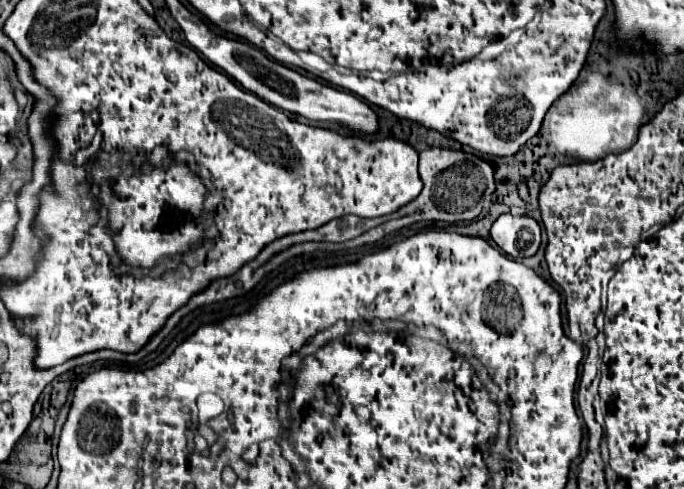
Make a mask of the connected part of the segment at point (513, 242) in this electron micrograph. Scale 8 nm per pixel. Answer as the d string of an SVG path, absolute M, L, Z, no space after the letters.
M501 214L491 226L493 242L513 260L529 258L541 244L541 226L531 216Z

